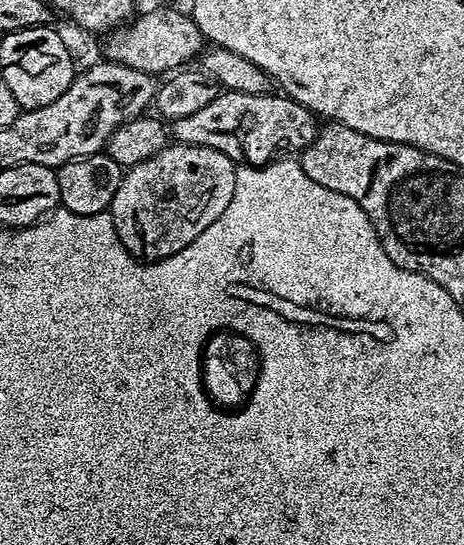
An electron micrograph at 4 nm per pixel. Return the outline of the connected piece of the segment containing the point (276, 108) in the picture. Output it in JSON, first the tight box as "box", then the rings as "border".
{"box":[169,91,319,168],"border":[[[219,91],[208,106],[188,114],[186,118],[176,118],[169,125],[169,135],[179,144],[220,150],[220,154],[228,154],[235,165],[251,168],[261,168],[263,164],[287,154],[301,154],[318,136],[319,117],[288,95],[274,95]]]}

